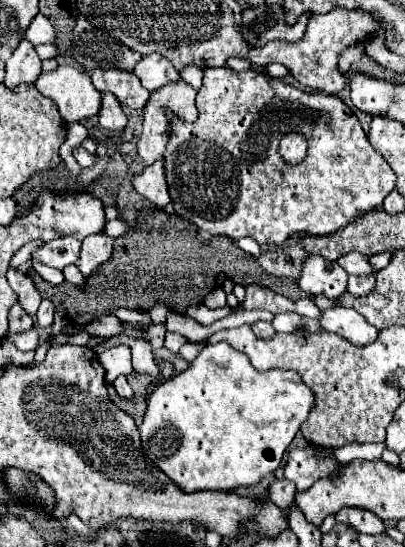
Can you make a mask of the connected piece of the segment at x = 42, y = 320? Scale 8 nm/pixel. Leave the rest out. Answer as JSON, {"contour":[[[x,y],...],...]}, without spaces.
{"contour":[[[42,299],[38,311],[36,312],[36,320],[42,328],[52,326],[52,316],[54,316],[55,306],[49,299]]]}

